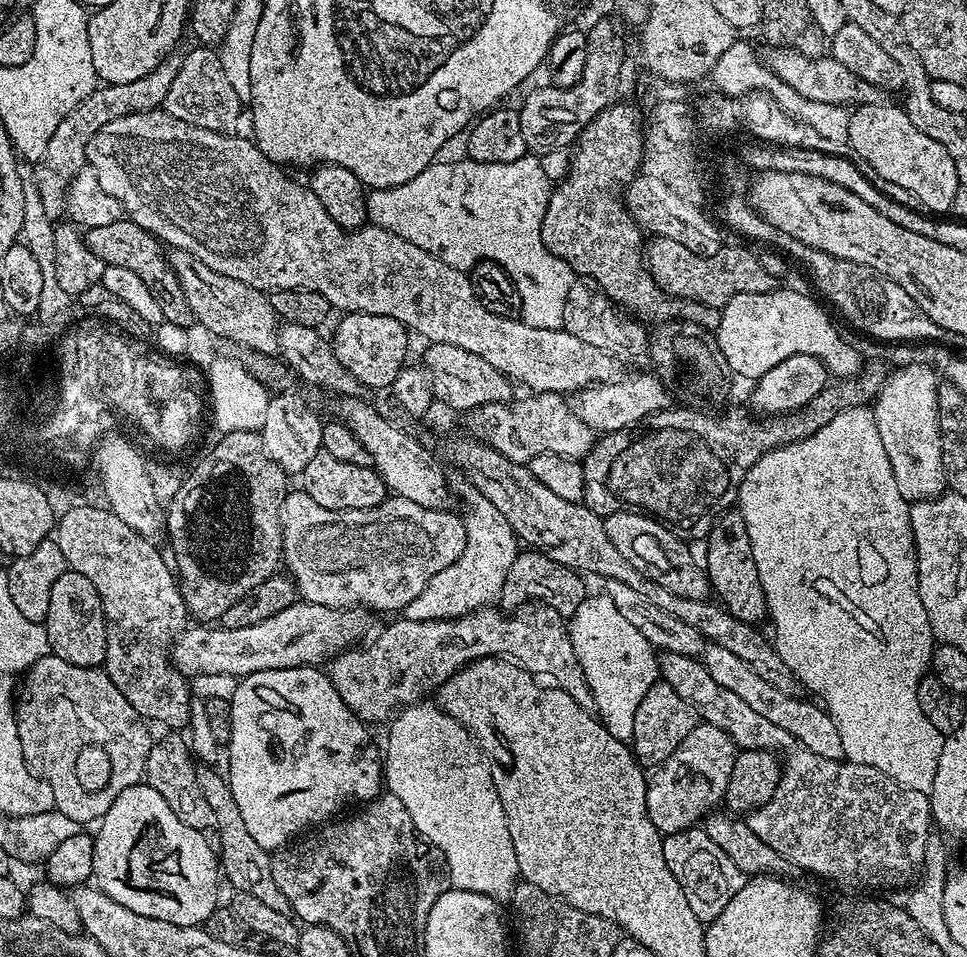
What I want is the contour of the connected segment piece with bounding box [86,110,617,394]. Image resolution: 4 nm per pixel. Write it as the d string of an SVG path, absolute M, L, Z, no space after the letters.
M163 110L135 112L106 122L106 126L90 138L86 164L98 174L98 186L102 186L106 194L118 198L127 219L142 226L165 245L181 248L186 254L198 258L210 266L210 270L246 282L246 286L254 286L262 293L309 288L322 294L333 309L341 308L341 313L389 316L402 322L415 335L417 332L425 336L425 341L462 346L462 350L486 358L494 370L517 385L525 384L533 393L570 394L607 382L617 371L612 361L615 360L613 353L590 346L590 342L574 338L574 334L563 328L535 328L523 318L490 314L490 310L478 302L471 279L461 269L446 266L446 262L434 258L406 238L398 238L398 234L375 226L359 230L338 226L338 222L326 214L326 206L318 202L307 183L291 180L281 165L266 158L251 139L243 140L240 134L212 133L187 125Z

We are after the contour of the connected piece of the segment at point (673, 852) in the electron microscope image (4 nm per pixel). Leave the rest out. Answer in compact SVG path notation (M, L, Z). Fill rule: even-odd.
M693 826L681 832L667 833L663 842L666 866L670 866L674 878L678 878L678 886L682 886L686 902L690 902L690 910L698 914L701 924L711 924L714 918L718 918L718 914L722 914L722 910L726 910L730 898L742 890L746 874L734 866L734 861L726 855L722 846L710 842L703 827Z

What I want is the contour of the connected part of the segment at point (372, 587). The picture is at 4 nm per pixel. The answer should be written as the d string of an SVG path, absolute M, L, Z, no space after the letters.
M292 490L285 495L279 505L279 510L282 532L280 551L283 567L288 567L285 568L287 575L291 576L292 581L295 582L299 599L318 606L330 606L331 608L359 608L363 606L368 610L374 608L378 612L399 613L410 602L414 602L414 598L418 598L418 594L422 594L422 590L426 590L426 586L430 582L430 578L434 578L434 574L446 570L446 566L455 562L466 546L466 528L459 515L455 516L454 513L448 512L449 510L420 506L418 502L410 502L401 496L389 495L388 499L378 506L366 510L326 510L326 506L318 506L318 502L314 502L314 498L310 498L310 494L306 494L302 490Z

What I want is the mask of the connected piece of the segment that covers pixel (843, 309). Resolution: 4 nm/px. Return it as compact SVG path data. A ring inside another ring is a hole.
M804 245L804 252L796 252L791 250L788 255L793 261L799 262L808 268L812 280L821 293L818 293L826 302L827 300L837 308L843 318L848 320L860 332L884 342L912 342L914 340L938 340L944 336L943 329L937 323L931 322L930 318L920 307L914 302L910 294L906 290L898 292L898 284L892 279L886 279L884 276L876 273L874 276L864 274L864 266L860 263L850 262L848 259L833 258L832 255L826 254L824 251L814 250L813 247Z

